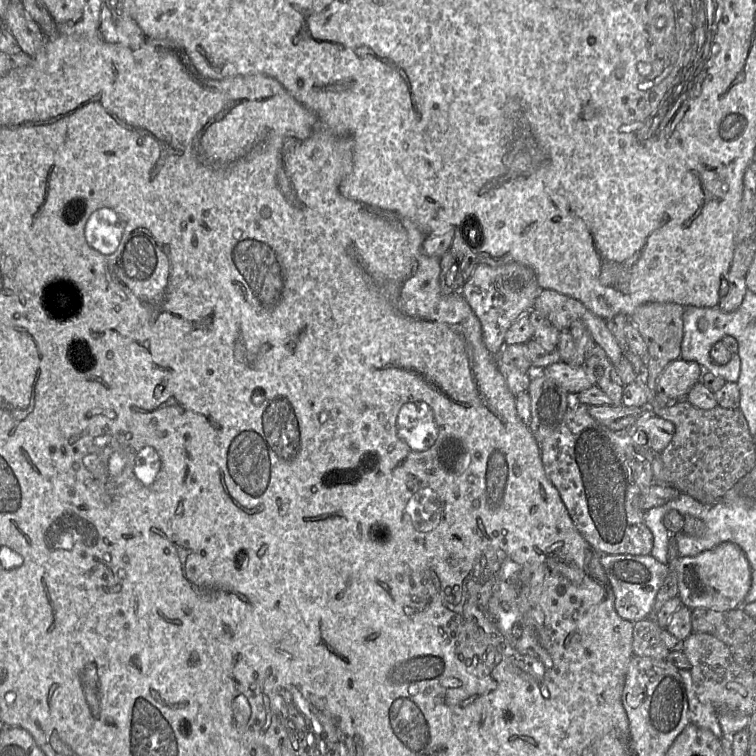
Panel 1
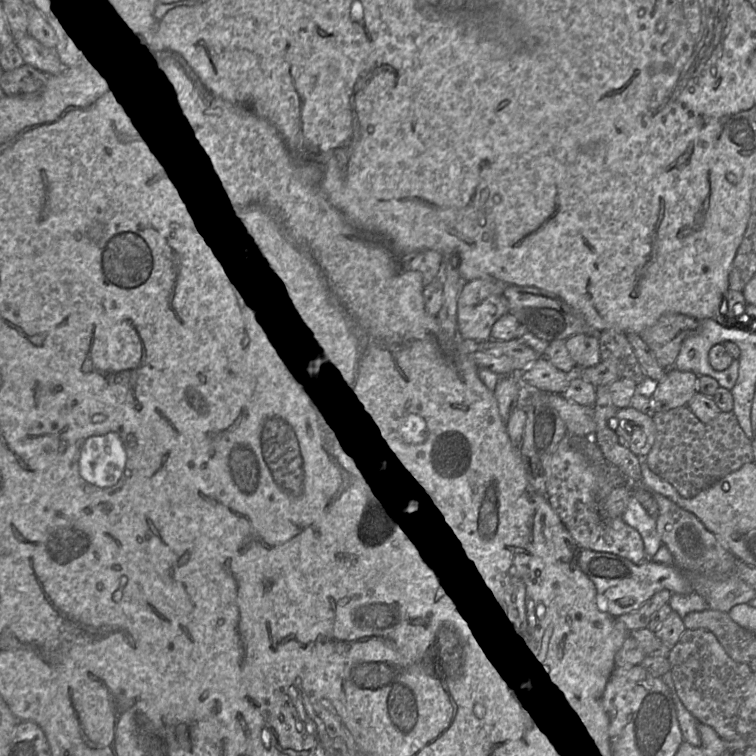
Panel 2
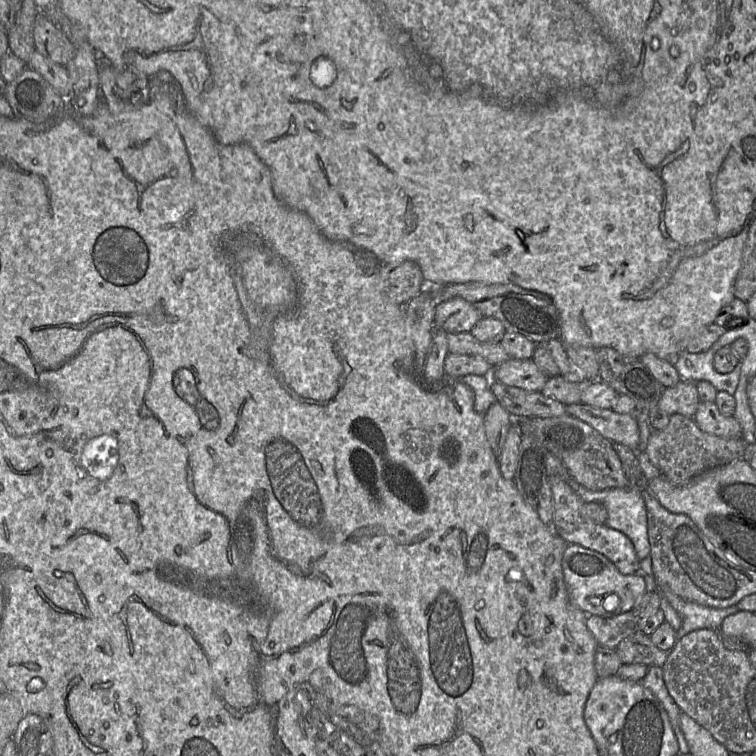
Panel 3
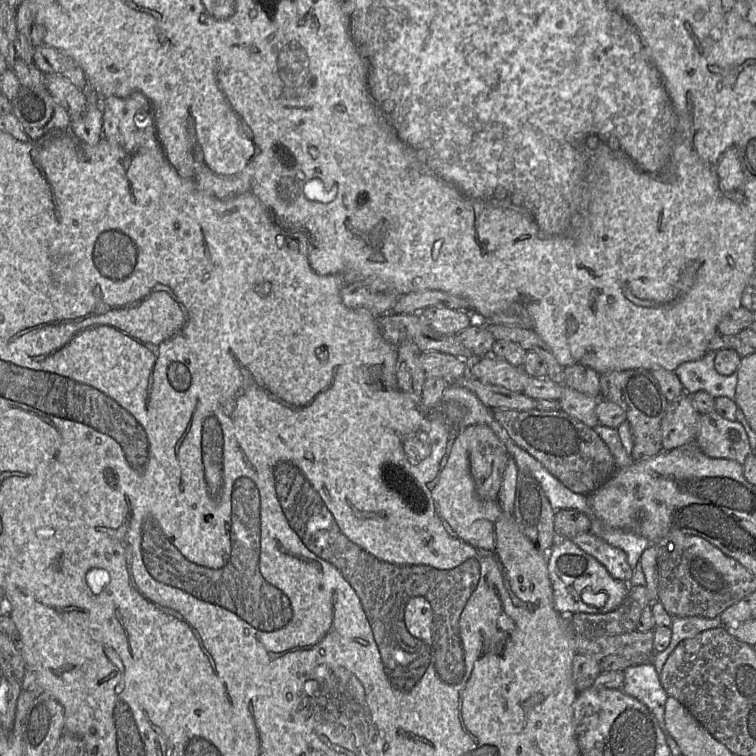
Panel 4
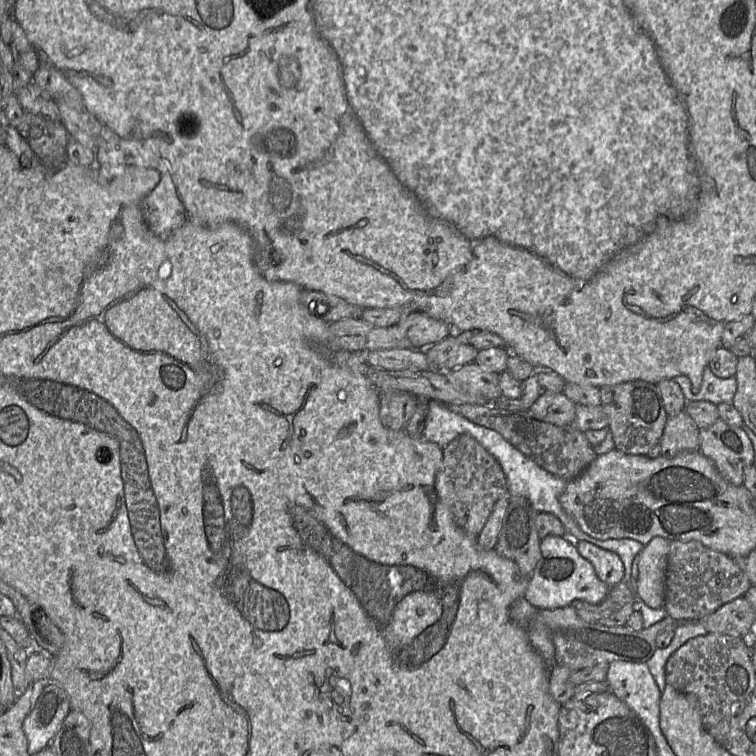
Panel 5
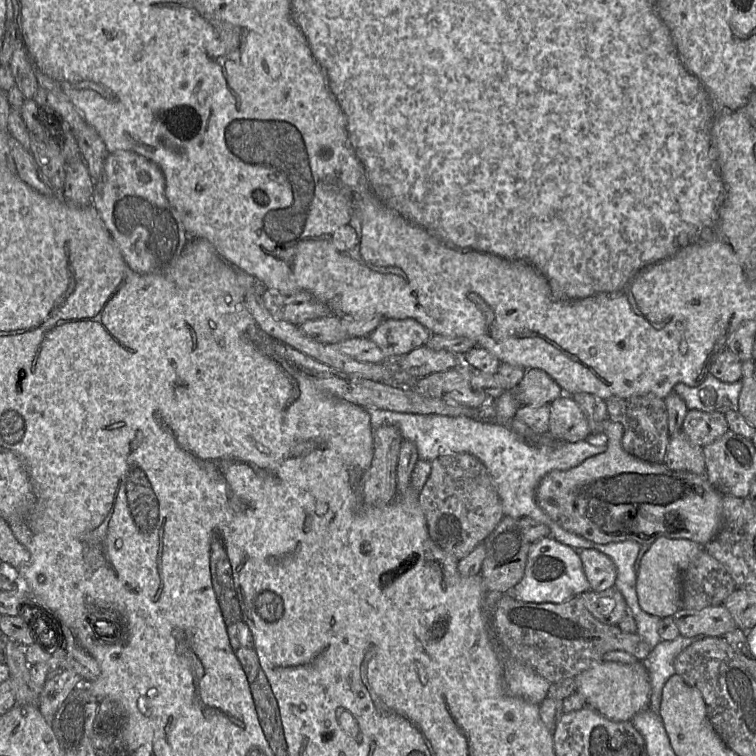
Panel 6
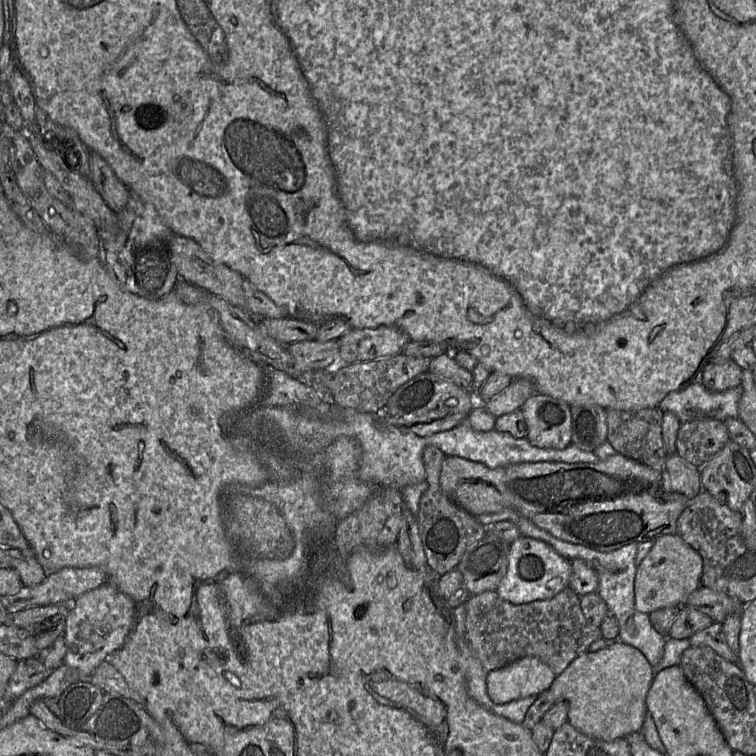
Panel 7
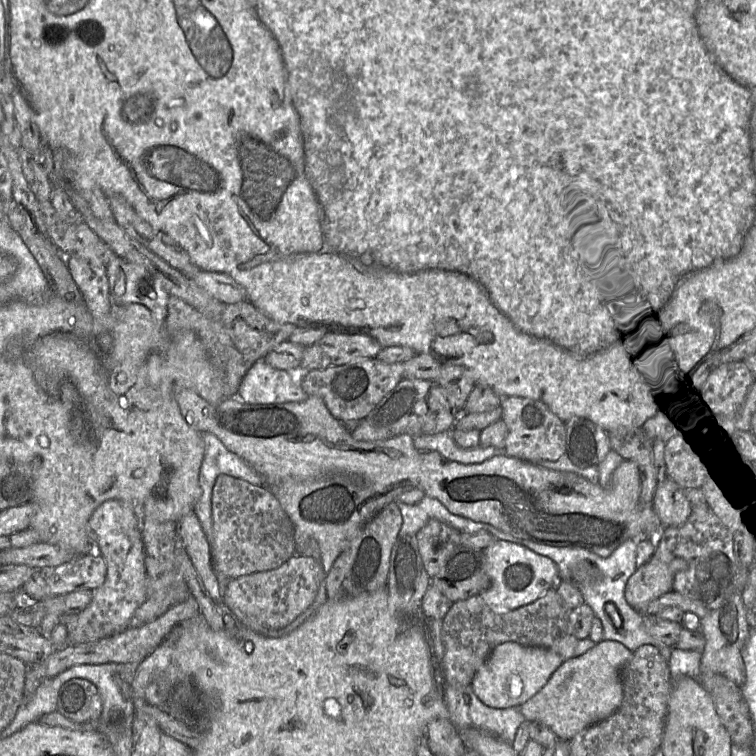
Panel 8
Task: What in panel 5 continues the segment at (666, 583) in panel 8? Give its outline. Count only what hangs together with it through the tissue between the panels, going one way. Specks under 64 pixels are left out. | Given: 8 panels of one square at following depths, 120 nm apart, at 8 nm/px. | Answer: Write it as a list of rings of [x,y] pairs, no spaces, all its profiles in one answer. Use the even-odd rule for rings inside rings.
[[[654,537],[641,550],[637,596],[652,609],[664,606],[665,574],[670,542],[665,538]]]

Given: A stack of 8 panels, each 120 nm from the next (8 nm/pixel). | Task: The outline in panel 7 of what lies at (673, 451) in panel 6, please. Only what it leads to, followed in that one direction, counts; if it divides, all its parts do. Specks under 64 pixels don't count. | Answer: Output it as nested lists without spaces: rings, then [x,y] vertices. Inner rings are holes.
[[[676,453],[666,456],[661,484],[665,491],[681,493],[691,500],[702,491],[700,468]]]

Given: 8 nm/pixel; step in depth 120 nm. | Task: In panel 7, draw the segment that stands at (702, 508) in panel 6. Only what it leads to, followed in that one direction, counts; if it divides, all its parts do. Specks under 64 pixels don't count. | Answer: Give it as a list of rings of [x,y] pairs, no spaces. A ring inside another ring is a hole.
[[[618,453],[611,455],[604,460],[598,460],[594,463],[570,464],[563,462],[523,462],[497,468],[489,468],[483,463],[471,461],[458,456],[445,456],[442,462],[439,481],[442,492],[450,500],[473,516],[496,513],[507,508],[513,509],[521,516],[530,520],[540,529],[547,531],[549,534],[560,540],[581,545],[599,552],[611,552],[631,543],[655,541],[660,536],[676,534],[677,519],[687,507],[689,499],[681,493],[665,491],[661,484],[661,474],[662,470],[654,470]]]

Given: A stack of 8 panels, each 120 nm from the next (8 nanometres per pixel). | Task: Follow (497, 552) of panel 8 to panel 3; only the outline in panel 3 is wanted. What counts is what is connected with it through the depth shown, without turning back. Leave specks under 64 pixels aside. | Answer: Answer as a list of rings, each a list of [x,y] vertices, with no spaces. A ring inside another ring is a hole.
[[[577,544],[567,545],[563,553],[561,565],[570,603],[586,614],[601,617],[612,617],[622,614],[632,609],[637,600],[647,592],[646,581],[643,576],[636,573],[624,575],[604,555]]]

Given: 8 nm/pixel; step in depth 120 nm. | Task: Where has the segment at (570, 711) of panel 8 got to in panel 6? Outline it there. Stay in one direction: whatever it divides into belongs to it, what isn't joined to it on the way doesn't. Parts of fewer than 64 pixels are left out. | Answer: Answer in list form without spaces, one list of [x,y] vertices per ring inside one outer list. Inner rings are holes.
[[[602,661],[579,674],[575,680],[576,692],[584,696],[586,706],[597,710],[609,720],[631,721],[638,712],[649,707],[651,684],[643,661],[630,664]]]

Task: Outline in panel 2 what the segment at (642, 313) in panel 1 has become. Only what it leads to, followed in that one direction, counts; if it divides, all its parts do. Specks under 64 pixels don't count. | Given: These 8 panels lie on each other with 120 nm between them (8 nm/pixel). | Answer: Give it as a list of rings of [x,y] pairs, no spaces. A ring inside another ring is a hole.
[[[664,314],[639,335],[653,351],[658,364],[669,369],[674,366],[684,339],[697,330],[698,322],[683,314]]]

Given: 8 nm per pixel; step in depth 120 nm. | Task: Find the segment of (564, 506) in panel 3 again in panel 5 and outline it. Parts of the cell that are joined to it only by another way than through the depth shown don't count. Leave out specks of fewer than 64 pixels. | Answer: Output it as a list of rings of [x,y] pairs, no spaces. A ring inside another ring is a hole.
[[[577,541],[578,553],[588,560],[598,578],[612,588],[623,581],[624,566],[618,554],[604,550],[588,541]]]

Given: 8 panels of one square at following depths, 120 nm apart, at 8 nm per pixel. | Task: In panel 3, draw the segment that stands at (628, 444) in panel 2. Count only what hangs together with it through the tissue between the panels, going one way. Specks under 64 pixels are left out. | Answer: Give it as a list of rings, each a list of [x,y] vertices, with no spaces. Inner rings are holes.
[[[582,403],[568,404],[565,408],[568,414],[586,422],[611,442],[623,444],[634,451],[637,449],[640,432],[634,417]]]

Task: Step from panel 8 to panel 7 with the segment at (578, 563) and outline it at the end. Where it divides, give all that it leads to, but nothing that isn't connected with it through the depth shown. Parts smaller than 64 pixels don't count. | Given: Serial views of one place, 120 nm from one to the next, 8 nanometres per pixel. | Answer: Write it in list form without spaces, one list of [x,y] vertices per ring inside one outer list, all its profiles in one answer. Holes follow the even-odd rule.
[[[507,508],[496,513],[483,514],[475,517],[483,526],[491,526],[500,521],[513,522],[518,527],[521,536],[547,543],[559,555],[569,561],[576,558],[584,560],[586,564],[596,572],[598,577],[596,593],[605,601],[608,614],[616,619],[619,628],[625,628],[625,620],[630,618],[630,614],[636,615],[636,609],[634,607],[634,579],[637,571],[635,558],[638,543],[631,543],[611,552],[599,552],[581,545],[560,540],[547,531],[540,529],[513,509]]]

